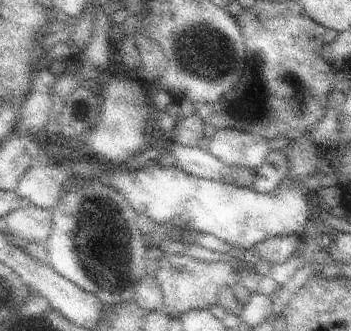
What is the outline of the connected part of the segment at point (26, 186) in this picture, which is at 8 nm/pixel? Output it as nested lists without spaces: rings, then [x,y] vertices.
[[[37,161],[19,181],[17,195],[23,199],[29,199],[31,205],[51,211],[69,191],[63,187],[65,181],[73,181],[75,165],[63,165],[63,167],[45,167],[41,161]]]

